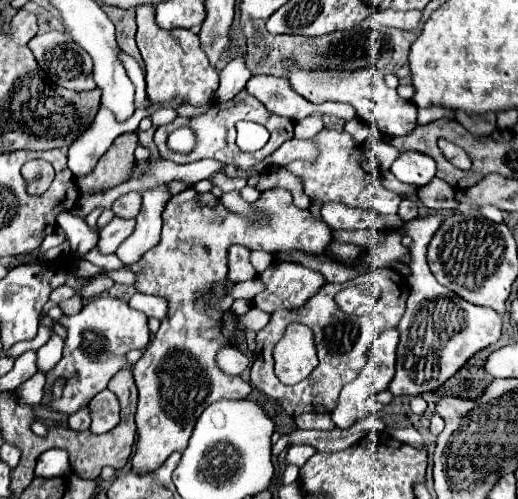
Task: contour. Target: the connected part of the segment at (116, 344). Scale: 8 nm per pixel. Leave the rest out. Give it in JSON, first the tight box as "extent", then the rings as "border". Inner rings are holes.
{"extent":[40,298,150,416],"border":[[[92,298],[78,314],[74,316],[62,314],[58,324],[66,328],[64,356],[50,372],[46,372],[44,398],[40,404],[68,416],[84,408],[98,392],[102,392],[118,370],[130,366],[124,358],[130,350],[146,348],[146,344],[150,342],[146,314],[132,310],[128,302],[118,298]],[[58,378],[64,378],[66,384],[62,396],[54,398],[52,386]]]}

